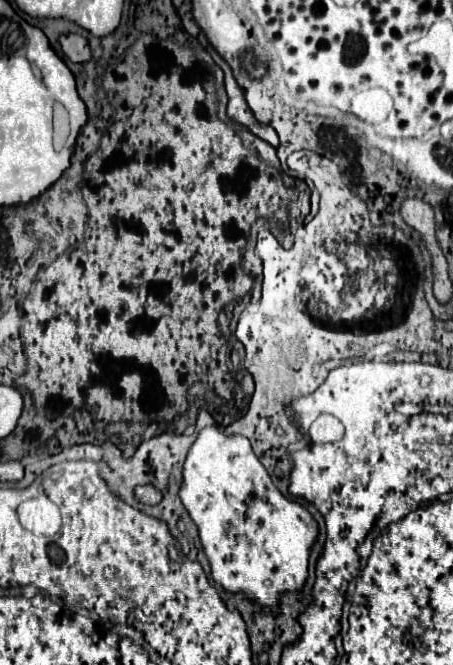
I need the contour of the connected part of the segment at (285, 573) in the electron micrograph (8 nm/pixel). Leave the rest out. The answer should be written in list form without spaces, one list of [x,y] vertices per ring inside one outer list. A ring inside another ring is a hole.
[[[218,428],[200,430],[186,456],[182,476],[180,498],[198,526],[198,536],[210,562],[214,582],[222,584],[230,594],[244,596],[266,614],[280,614],[280,596],[286,592],[300,592],[308,578],[310,548],[318,538],[318,524],[312,514],[302,504],[290,502],[280,494],[262,462],[252,452],[248,438],[226,436]]]

